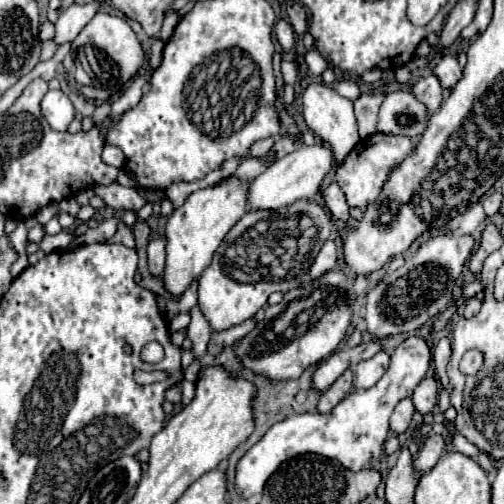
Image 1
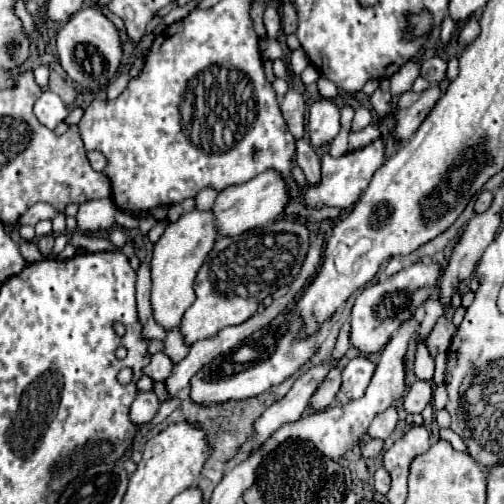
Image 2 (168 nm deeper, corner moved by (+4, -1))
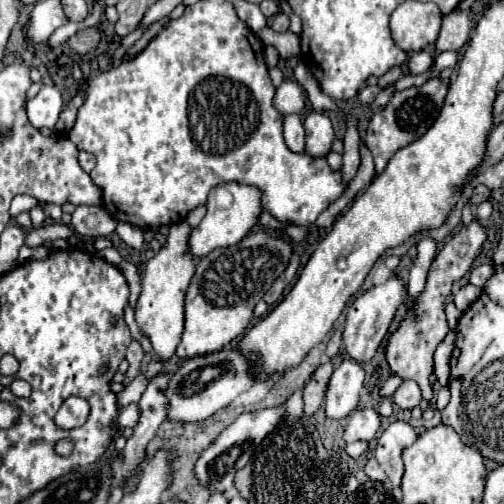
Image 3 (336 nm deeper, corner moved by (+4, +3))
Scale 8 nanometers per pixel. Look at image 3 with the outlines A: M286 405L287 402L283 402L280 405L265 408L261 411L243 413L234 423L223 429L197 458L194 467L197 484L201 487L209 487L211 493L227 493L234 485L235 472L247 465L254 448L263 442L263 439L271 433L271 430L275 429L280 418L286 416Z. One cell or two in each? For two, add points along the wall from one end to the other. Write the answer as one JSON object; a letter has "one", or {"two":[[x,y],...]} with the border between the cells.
{"A":"one"}

